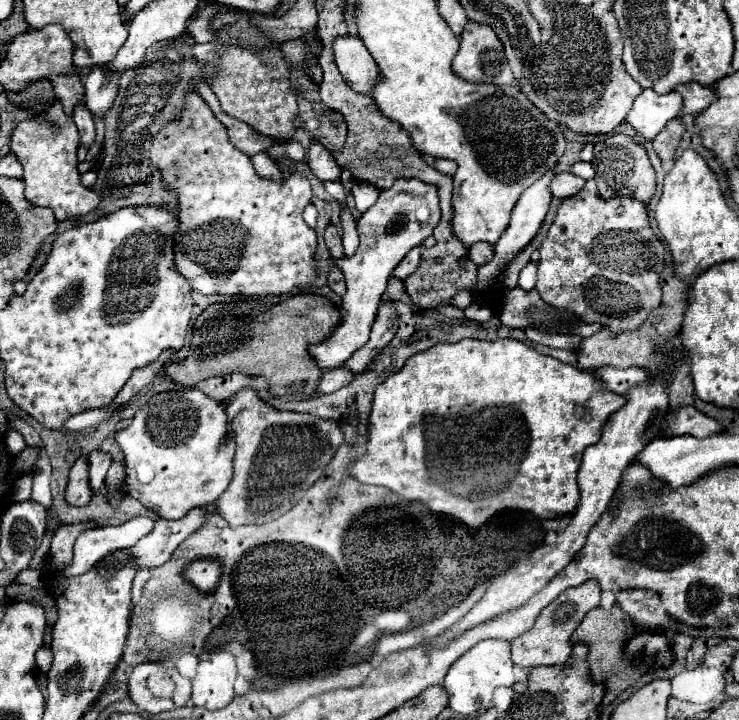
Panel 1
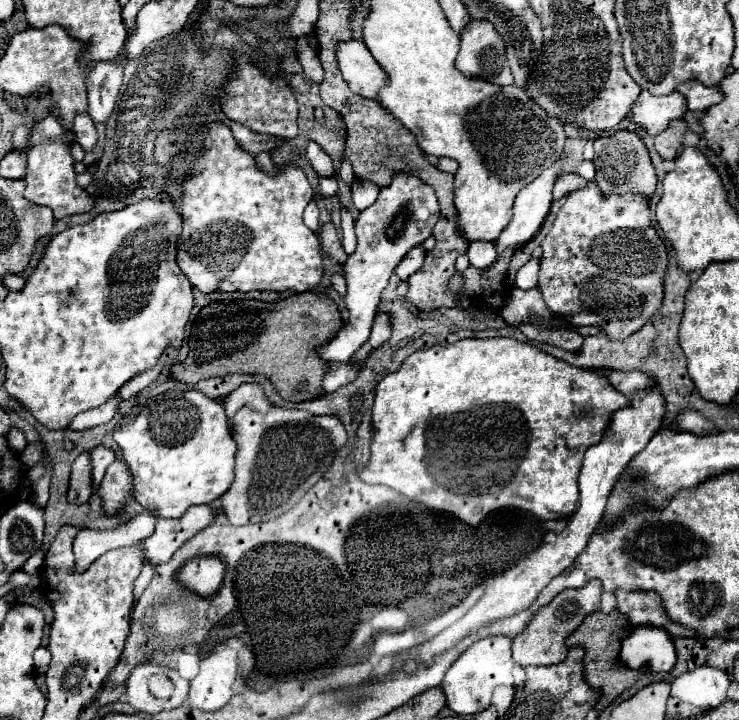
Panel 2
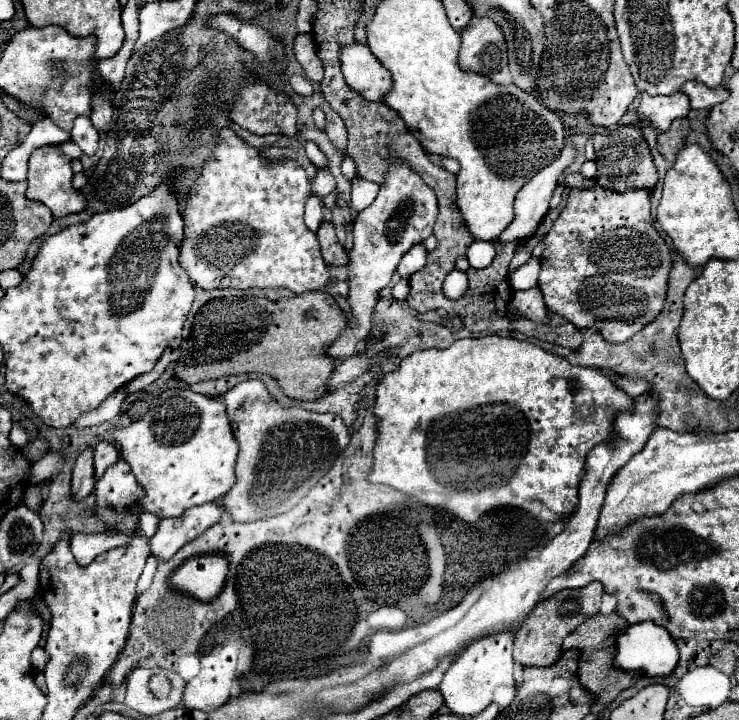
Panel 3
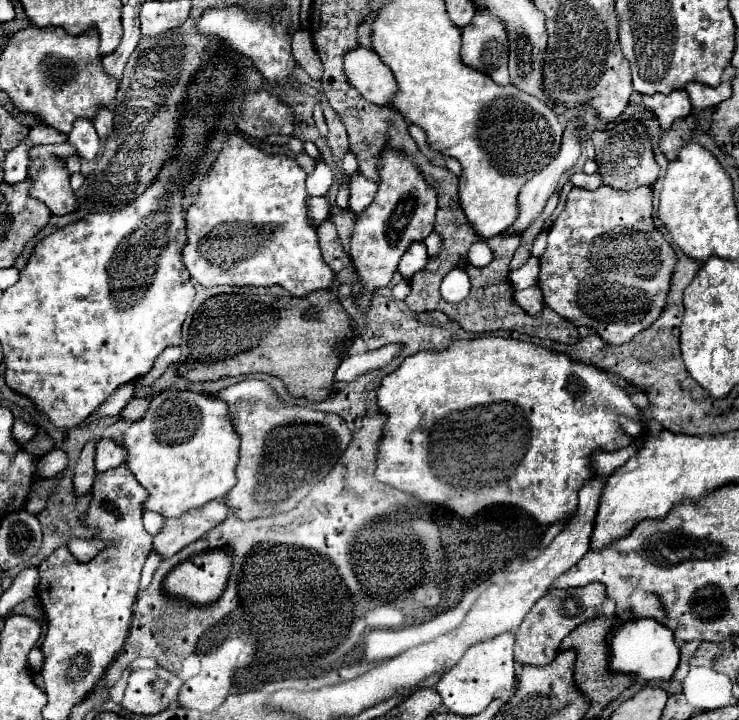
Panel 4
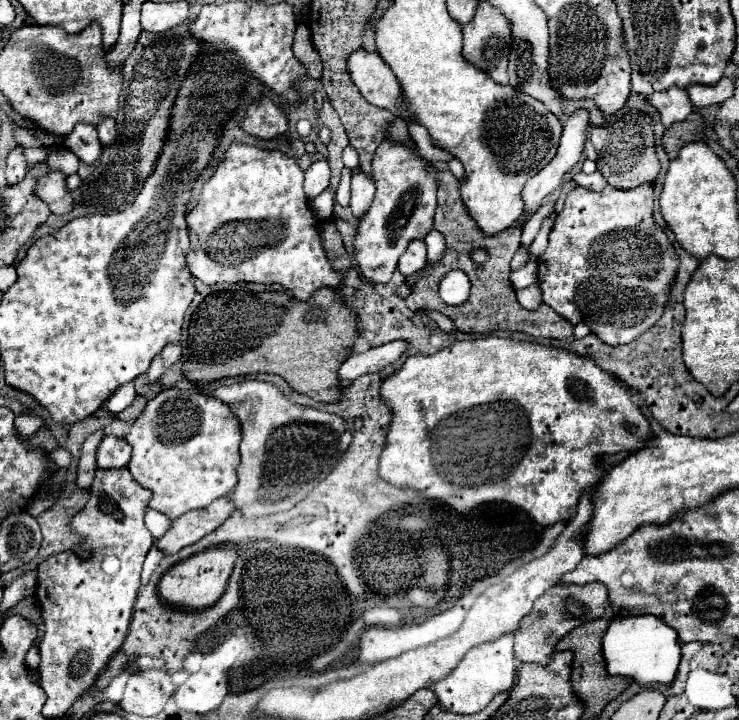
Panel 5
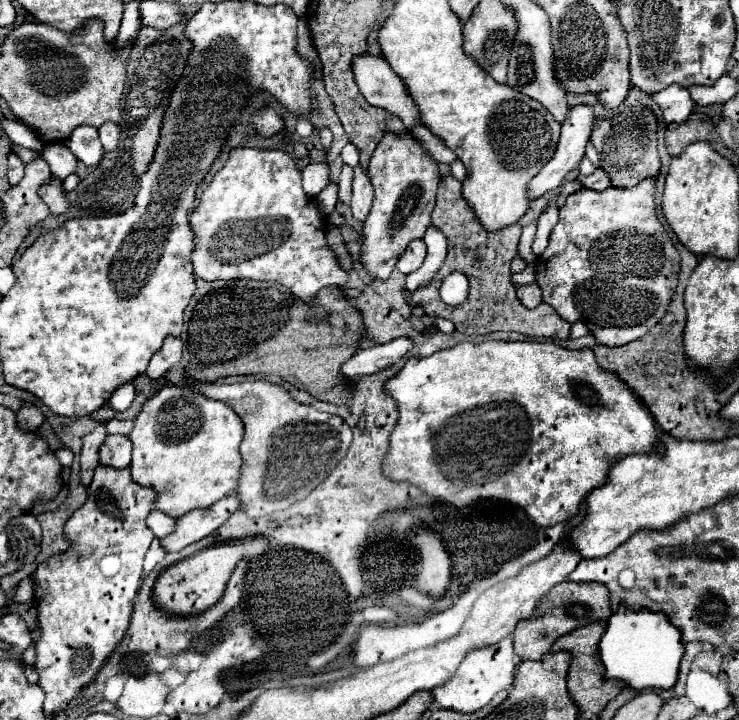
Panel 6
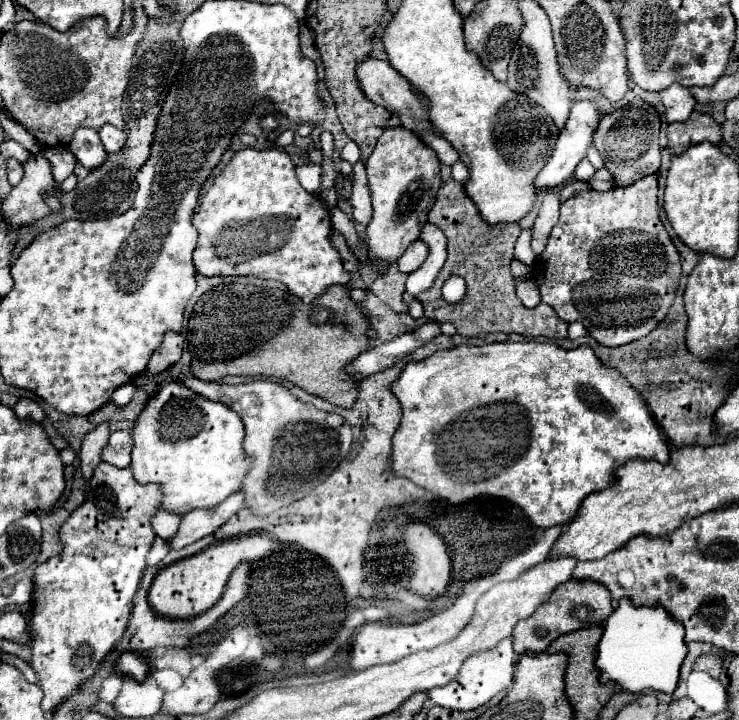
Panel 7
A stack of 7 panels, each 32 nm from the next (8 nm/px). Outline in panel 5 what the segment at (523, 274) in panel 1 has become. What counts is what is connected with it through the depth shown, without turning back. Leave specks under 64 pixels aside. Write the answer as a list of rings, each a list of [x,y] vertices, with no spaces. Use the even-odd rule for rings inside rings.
[[[532,258],[520,270],[511,272],[510,281],[515,290],[526,288],[537,282],[537,262],[537,258]]]

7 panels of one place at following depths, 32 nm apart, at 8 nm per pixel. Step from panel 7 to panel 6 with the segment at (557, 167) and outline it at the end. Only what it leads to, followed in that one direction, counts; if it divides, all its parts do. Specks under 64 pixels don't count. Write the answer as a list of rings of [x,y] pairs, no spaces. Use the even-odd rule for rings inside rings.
[[[590,106],[572,108],[566,122],[562,124],[560,142],[552,160],[528,184],[530,202],[556,190],[564,182],[566,174],[580,164],[580,160],[584,158],[584,148],[590,140],[592,128],[594,128],[592,108]]]

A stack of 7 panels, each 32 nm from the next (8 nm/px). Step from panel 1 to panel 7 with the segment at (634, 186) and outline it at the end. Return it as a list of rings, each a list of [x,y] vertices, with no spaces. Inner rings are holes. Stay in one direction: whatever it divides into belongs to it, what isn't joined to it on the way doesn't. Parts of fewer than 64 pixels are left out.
[[[644,102],[620,108],[600,120],[594,134],[594,146],[604,160],[604,168],[616,176],[618,186],[630,186],[636,180],[648,174],[656,174],[660,170],[658,134],[660,134],[660,116],[652,106]]]

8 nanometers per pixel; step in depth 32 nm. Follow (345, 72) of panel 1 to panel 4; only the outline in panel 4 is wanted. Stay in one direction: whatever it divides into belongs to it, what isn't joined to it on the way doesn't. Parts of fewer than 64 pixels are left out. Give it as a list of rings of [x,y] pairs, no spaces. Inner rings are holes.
[[[358,46],[344,52],[344,72],[348,82],[372,104],[390,106],[396,82],[388,66],[372,54],[370,48]]]

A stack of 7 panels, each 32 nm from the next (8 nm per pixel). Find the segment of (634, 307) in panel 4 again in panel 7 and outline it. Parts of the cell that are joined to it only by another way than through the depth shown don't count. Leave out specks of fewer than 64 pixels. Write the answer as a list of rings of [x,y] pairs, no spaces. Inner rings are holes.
[[[650,174],[650,176],[644,176],[642,180],[638,180],[636,184],[632,186],[626,186],[626,188],[610,188],[606,192],[596,192],[596,190],[586,190],[586,192],[580,192],[572,198],[568,198],[562,206],[560,206],[560,220],[558,224],[552,228],[552,234],[548,238],[548,246],[546,250],[538,256],[538,262],[534,264],[534,282],[538,284],[540,288],[540,294],[542,294],[542,302],[552,306],[556,310],[556,314],[566,320],[568,324],[572,322],[582,322],[586,326],[586,330],[590,332],[590,336],[604,344],[604,346],[622,346],[622,344],[628,344],[628,342],[634,342],[634,340],[640,340],[644,338],[656,324],[660,324],[674,300],[674,292],[678,288],[678,280],[680,280],[680,256],[678,256],[678,250],[676,246],[672,244],[666,228],[662,226],[660,222],[660,216],[658,216],[658,176],[656,174]]]

